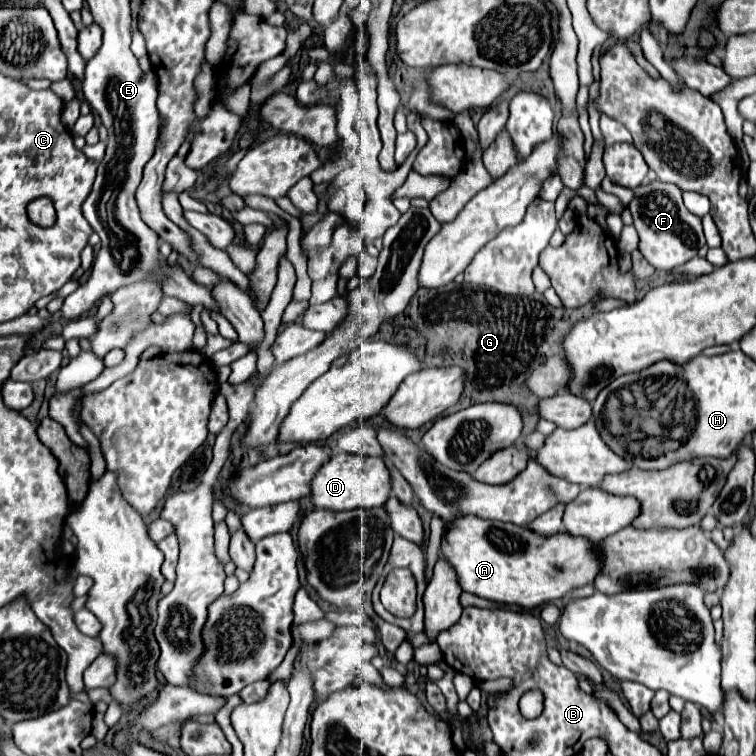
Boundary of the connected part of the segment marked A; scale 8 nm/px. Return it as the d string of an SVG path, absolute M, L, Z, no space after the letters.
M475 515L457 517L447 525L441 541L441 557L457 573L463 591L521 609L535 609L553 599L561 599L571 589L591 583L597 571L601 571L593 543L587 539L571 539L565 533L539 537L525 527L487 521Z

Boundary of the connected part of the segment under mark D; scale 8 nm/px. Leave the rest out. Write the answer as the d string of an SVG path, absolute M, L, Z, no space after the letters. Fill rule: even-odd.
M335 453L327 463L323 463L317 475L311 479L311 503L317 509L331 511L351 511L351 509L371 509L381 507L391 493L389 469L383 459L361 457L349 453Z

